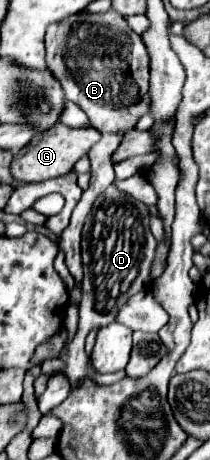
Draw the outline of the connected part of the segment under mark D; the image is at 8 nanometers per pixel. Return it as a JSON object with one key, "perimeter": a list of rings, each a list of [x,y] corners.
{"perimeter":[[[110,185],[100,197],[96,197],[92,205],[92,215],[86,217],[82,227],[82,265],[84,265],[84,279],[82,279],[82,301],[80,301],[80,323],[78,331],[68,343],[58,359],[64,361],[60,373],[68,379],[70,389],[76,389],[82,379],[86,379],[88,369],[88,355],[84,351],[84,339],[90,329],[106,327],[116,319],[116,311],[138,291],[148,285],[150,265],[154,259],[156,241],[148,227],[148,207],[130,195],[118,191]]]}

